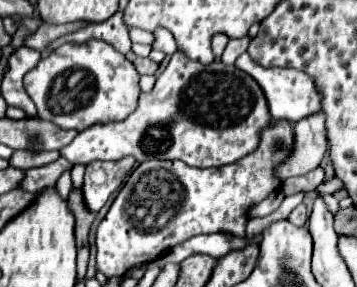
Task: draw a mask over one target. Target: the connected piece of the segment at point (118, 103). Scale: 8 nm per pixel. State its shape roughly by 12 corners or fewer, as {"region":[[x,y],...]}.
{"region":[[103,40],[59,46],[25,76],[41,120],[125,120],[135,66]]}

